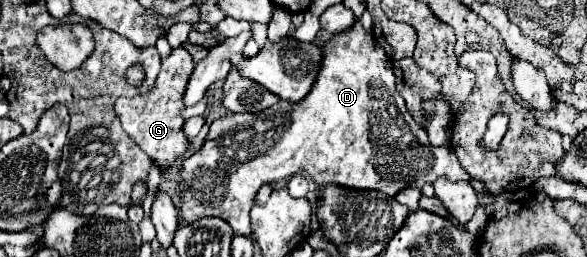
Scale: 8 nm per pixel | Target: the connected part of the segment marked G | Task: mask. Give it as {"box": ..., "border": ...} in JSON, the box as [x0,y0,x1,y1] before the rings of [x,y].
{"box":[114,48,194,170],"border":[[[176,48],[168,58],[162,60],[162,70],[154,84],[154,90],[136,98],[118,98],[114,106],[124,132],[130,138],[134,138],[134,142],[156,162],[156,166],[160,166],[160,170],[168,170],[190,148],[190,140],[182,130],[186,122],[182,118],[184,110],[182,98],[192,72],[194,72],[192,56],[188,54],[186,48]]]}

